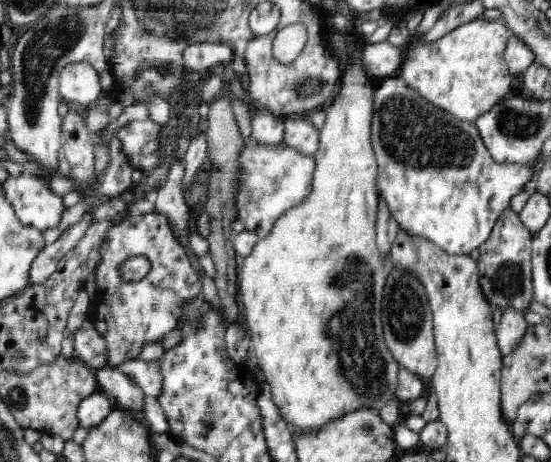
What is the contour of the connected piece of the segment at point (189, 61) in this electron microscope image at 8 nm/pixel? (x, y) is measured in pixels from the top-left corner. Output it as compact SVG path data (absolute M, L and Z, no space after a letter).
M196 42L184 51L184 65L186 69L203 73L209 67L224 62L231 64L232 70L240 76L247 71L244 58L236 56L233 49L225 44Z

